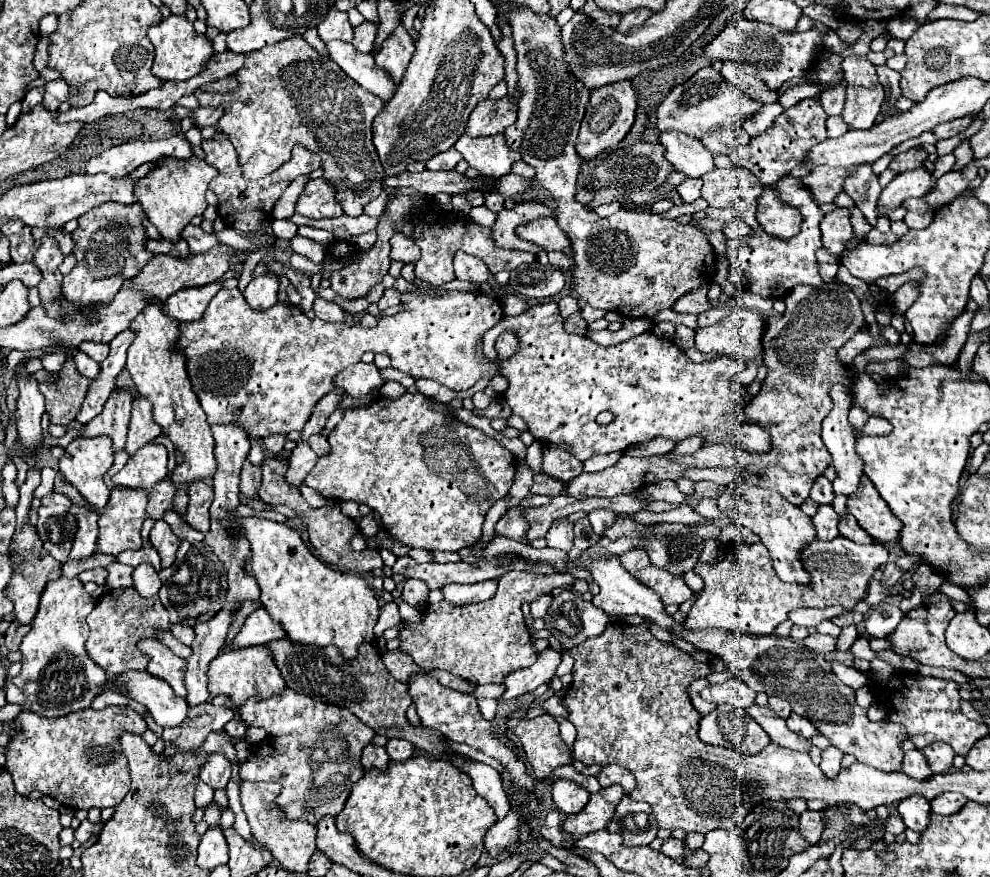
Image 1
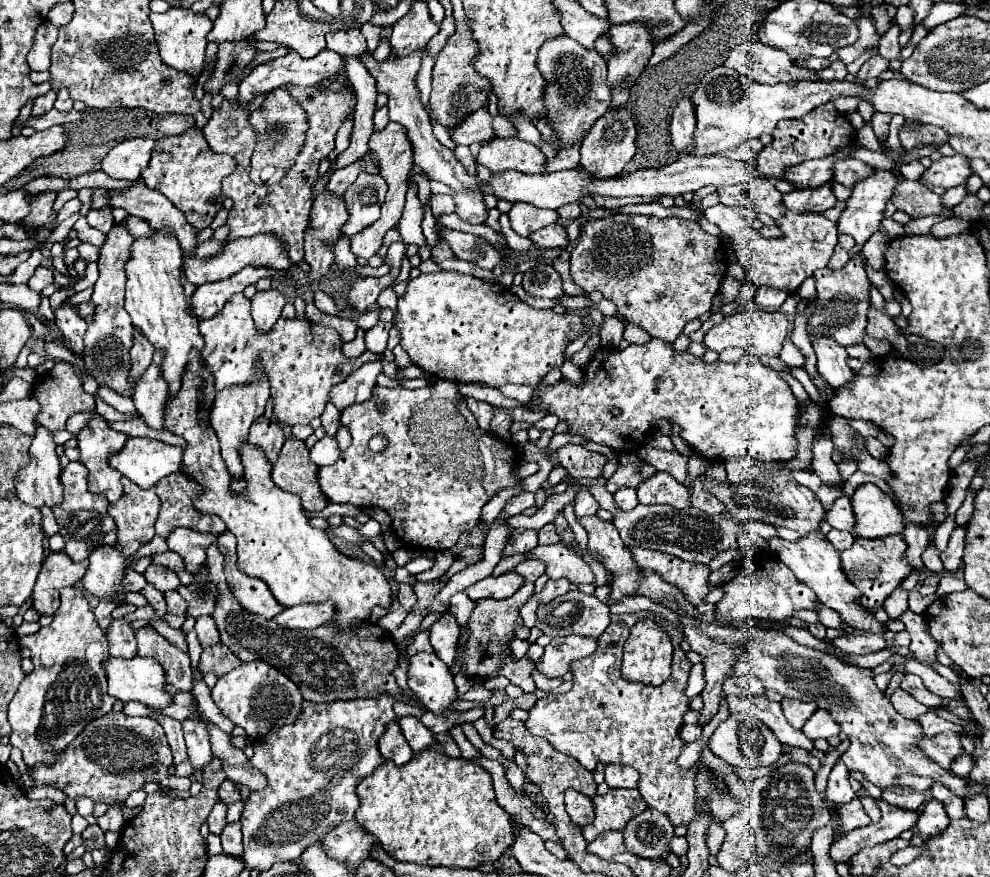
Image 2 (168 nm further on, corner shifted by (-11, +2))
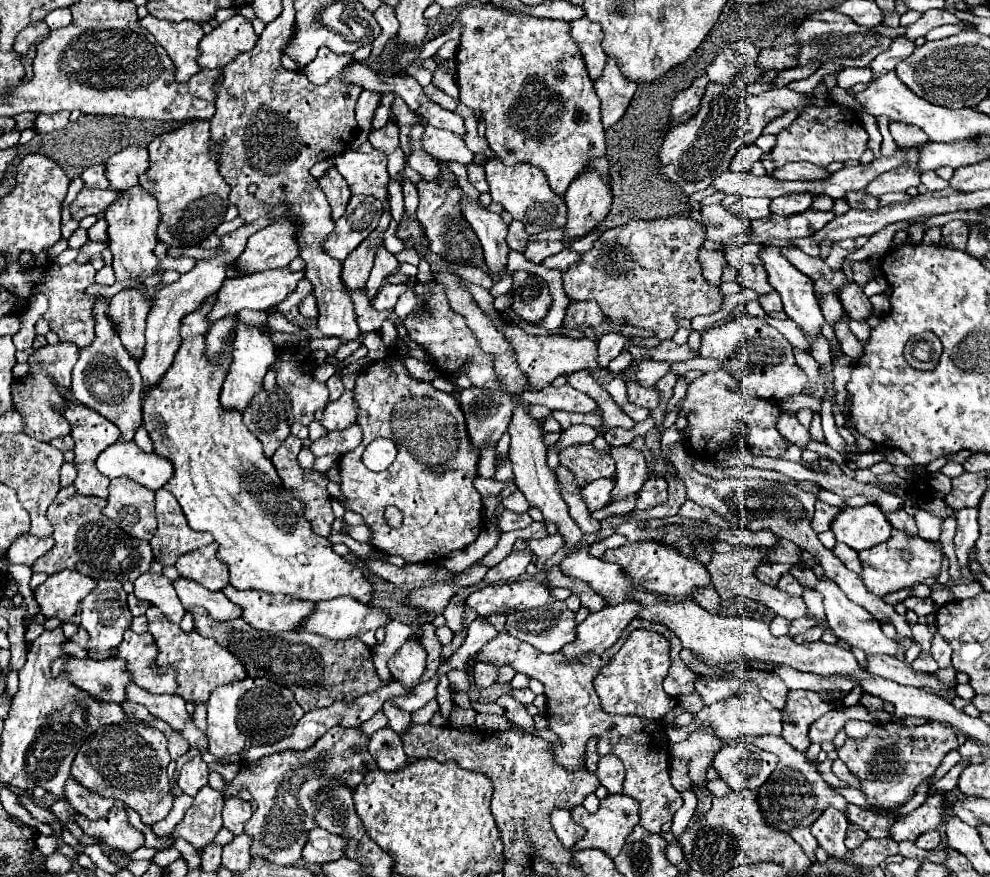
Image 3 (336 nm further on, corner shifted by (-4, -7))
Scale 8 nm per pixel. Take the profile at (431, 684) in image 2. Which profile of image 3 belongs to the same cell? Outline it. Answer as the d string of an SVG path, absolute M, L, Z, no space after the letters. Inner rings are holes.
M405 641L405 645L389 659L391 675L407 689L413 691L415 683L421 683L425 673L425 649L419 641Z

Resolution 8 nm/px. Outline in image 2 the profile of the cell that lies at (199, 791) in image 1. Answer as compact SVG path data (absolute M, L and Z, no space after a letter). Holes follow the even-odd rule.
M216 802L214 810L212 810L210 816L208 816L210 834L220 836L222 830L224 830L224 826L226 826L226 804L224 804L224 802Z

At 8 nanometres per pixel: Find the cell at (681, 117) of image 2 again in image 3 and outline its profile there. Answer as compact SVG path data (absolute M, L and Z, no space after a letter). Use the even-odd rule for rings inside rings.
M699 77L689 89L681 91L671 107L671 123L679 123L683 115L695 115L695 109L699 107L699 101L705 93L705 85L709 83L709 77Z

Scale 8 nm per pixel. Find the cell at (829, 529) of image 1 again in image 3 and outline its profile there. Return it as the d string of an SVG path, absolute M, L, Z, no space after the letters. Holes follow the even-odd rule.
M835 543L833 553L841 559L841 563L843 563L845 567L849 567L849 569L855 571L855 573L859 573L859 557L857 557L857 551L855 551L855 549L847 547L845 543Z

